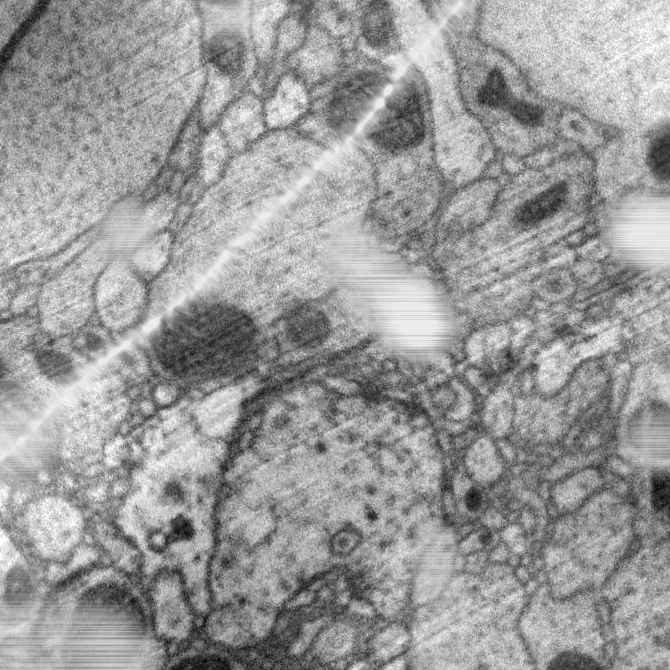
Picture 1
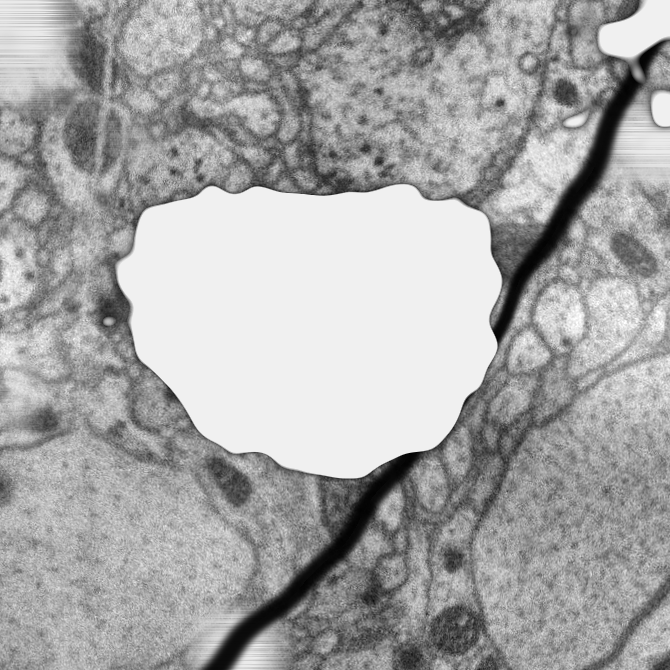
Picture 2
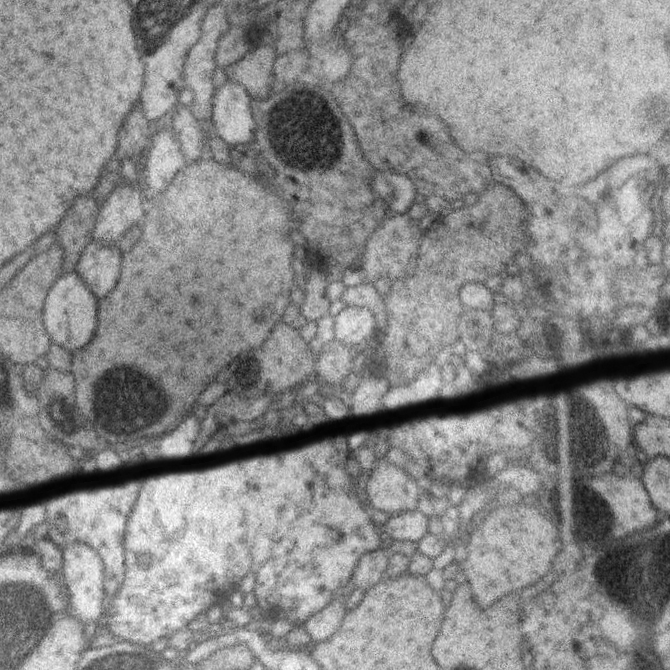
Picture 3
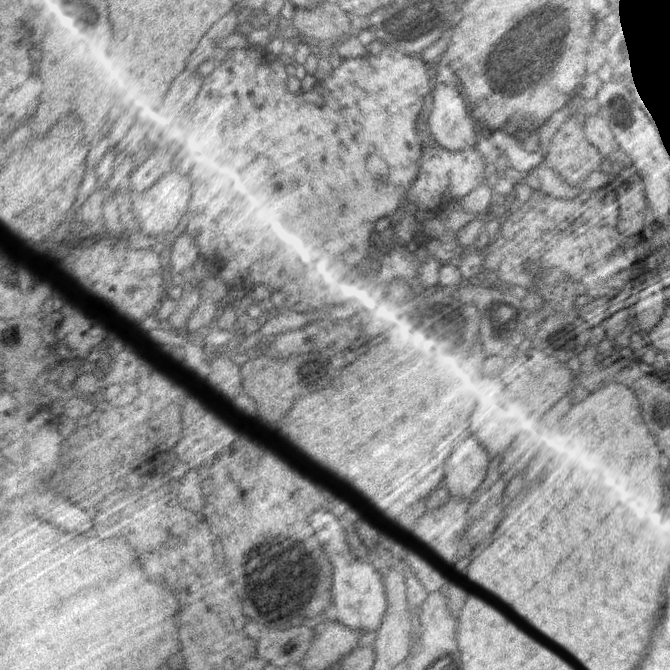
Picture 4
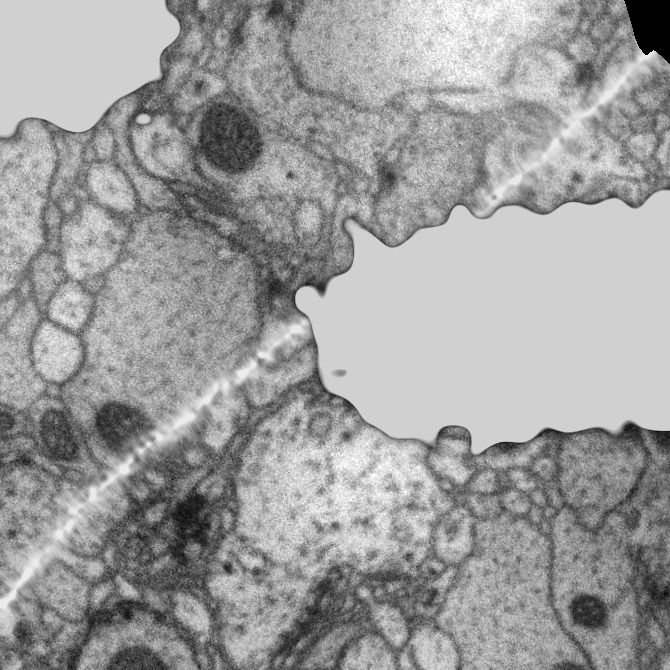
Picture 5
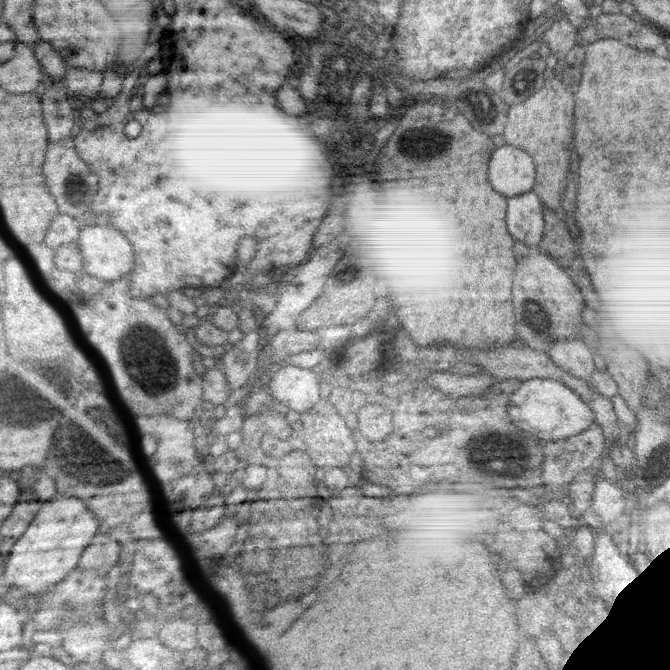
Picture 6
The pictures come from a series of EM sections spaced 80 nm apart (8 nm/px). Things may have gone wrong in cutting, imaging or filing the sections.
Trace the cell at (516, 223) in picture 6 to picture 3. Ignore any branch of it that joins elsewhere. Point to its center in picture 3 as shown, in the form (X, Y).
(100, 267)

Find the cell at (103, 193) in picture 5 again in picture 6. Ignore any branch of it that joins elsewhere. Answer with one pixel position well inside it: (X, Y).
(575, 359)

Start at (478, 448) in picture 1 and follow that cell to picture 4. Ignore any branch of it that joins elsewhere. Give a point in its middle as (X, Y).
(163, 204)

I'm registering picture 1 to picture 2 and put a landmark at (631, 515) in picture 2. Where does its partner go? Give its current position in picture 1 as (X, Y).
(45, 113)

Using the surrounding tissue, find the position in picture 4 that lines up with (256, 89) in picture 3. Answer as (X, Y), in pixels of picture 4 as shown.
(327, 619)

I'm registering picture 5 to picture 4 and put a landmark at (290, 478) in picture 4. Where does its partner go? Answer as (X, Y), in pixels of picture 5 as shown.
(270, 218)

